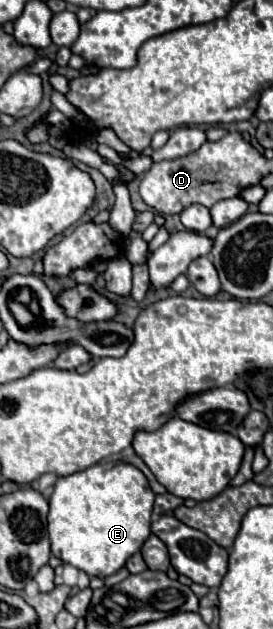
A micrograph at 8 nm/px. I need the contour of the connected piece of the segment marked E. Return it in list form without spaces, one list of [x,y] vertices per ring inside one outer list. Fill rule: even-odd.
[[[105,462],[87,470],[61,476],[49,498],[51,554],[89,576],[105,578],[121,570],[151,534],[155,494],[145,474],[125,462]]]

